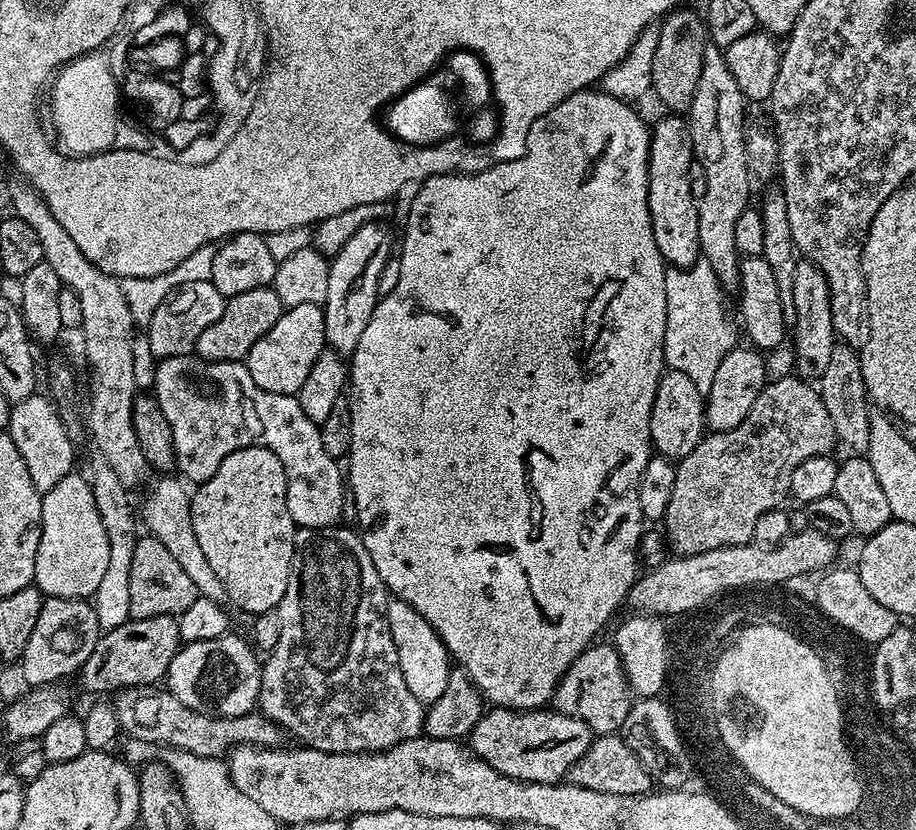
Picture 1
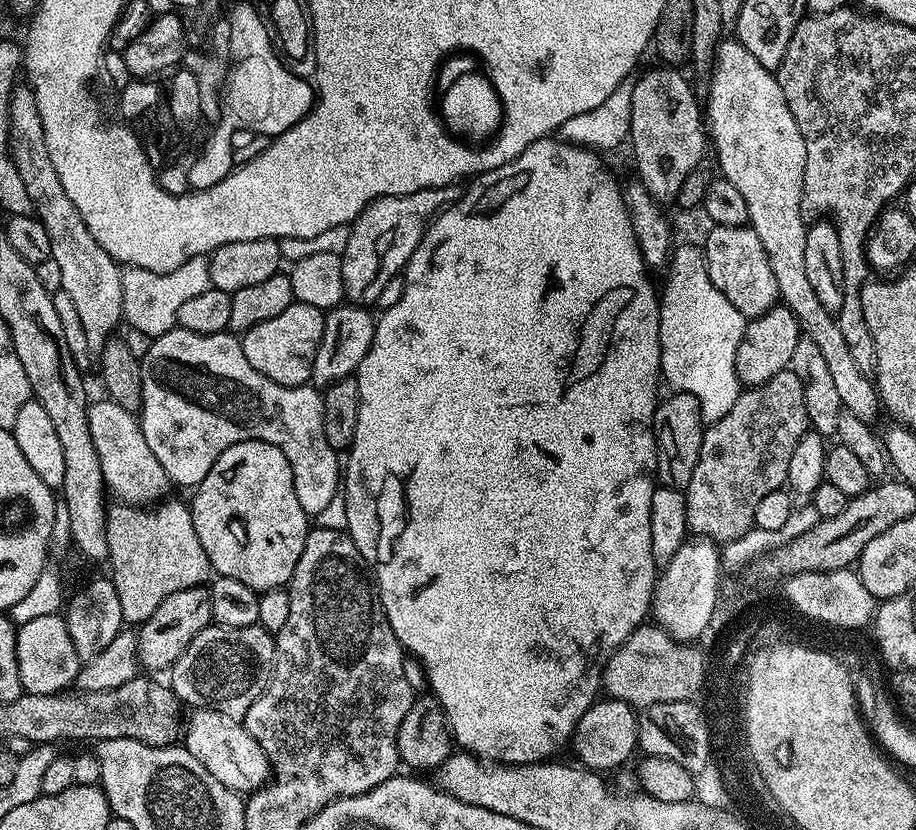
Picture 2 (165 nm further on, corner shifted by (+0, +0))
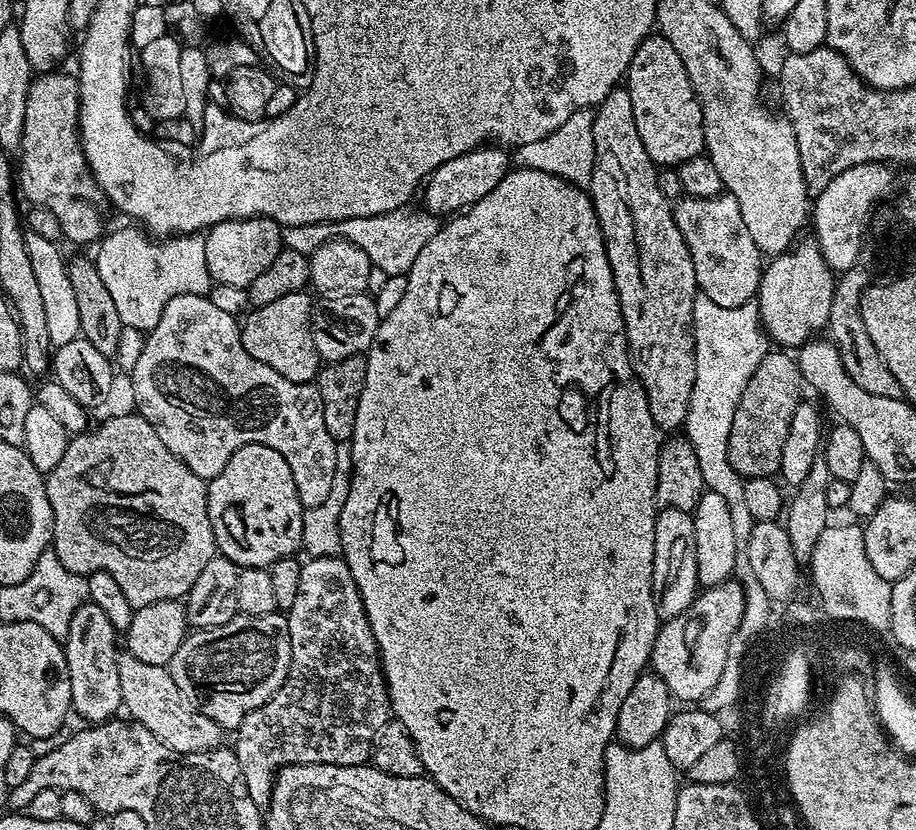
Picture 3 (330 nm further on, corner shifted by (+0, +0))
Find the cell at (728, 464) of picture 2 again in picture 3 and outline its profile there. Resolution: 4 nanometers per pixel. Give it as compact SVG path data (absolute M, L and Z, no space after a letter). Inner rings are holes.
M784 350L765 352L758 370L750 374L742 398L738 398L734 426L730 428L730 464L741 478L775 477L779 473L782 446L786 434L790 434L790 418L794 418L794 410L802 403L800 388L802 377L797 357Z

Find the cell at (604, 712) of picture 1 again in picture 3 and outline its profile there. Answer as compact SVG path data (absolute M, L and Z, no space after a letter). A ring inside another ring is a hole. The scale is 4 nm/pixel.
M736 578L723 580L713 588L704 588L688 611L661 623L652 647L650 668L655 676L666 682L677 701L703 701L704 696L718 686L718 678L722 678L722 670L726 670L732 637L744 617L744 589L745 585L739 584Z

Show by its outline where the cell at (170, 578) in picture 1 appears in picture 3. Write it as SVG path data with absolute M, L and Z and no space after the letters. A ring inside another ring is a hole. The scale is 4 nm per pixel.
M139 414L132 416L112 416L109 420L104 420L100 425L89 427L87 430L73 435L66 446L66 454L62 454L62 462L54 466L54 470L47 473L46 483L48 485L48 497L50 498L50 510L54 518L52 527L51 551L55 552L56 557L62 566L79 570L81 573L105 572L118 582L118 587L122 589L122 594L130 598L133 609L145 608L154 602L163 600L180 600L188 595L190 586L198 582L198 574L210 562L210 558L218 555L216 551L216 539L214 538L214 526L210 526L210 510L208 509L208 486L206 481L198 478L194 470L186 467L182 461L170 450L166 450L166 445L162 443L162 438L154 434L154 426L146 422Z

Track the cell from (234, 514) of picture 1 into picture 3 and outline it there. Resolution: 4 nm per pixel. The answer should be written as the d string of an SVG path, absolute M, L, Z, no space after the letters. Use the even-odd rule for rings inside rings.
M251 444L234 450L222 474L207 481L207 486L210 526L214 526L216 551L219 555L234 562L239 569L269 569L274 562L287 556L297 555L302 538L305 506L298 498L298 486L294 486L294 474L286 463L286 458L282 458L278 450L270 450L270 446L261 444Z

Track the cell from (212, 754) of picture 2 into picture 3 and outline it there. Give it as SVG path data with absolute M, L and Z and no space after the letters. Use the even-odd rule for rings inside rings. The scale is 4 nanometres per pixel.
M124 654L118 662L118 682L122 682L123 707L126 712L128 708L129 714L127 715L135 723L146 726L146 730L150 730L150 734L157 736L170 750L183 754L185 752L209 752L212 748L221 747L222 730L220 727L210 718L206 718L206 714L199 712L182 694L182 690L178 690L178 685L175 684L167 667L150 666L150 662L138 662L138 658Z

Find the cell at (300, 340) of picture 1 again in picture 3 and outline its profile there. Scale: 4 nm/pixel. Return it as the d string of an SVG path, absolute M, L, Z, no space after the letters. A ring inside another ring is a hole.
M303 291L285 294L267 306L252 308L240 324L240 341L246 354L250 354L250 358L258 358L258 362L266 362L270 370L278 370L278 374L282 374L282 378L290 378L290 382L313 383L322 367L312 333L313 303L313 297Z

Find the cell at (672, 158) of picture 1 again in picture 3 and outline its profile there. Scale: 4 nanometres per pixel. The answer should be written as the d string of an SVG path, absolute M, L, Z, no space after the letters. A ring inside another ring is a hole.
M650 34L638 46L628 67L626 87L634 105L634 122L646 154L658 166L679 166L705 151L704 123L698 98L692 89L690 74L678 58L678 50L659 34Z

